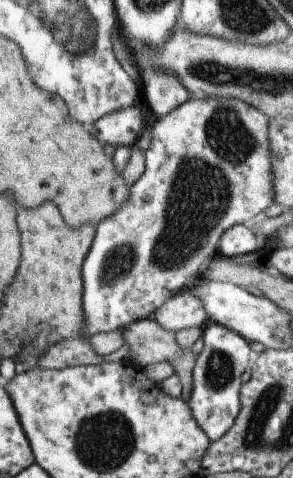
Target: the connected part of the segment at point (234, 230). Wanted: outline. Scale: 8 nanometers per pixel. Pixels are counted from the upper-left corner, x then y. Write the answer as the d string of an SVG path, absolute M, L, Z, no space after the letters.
M243 224L233 225L221 235L218 255L231 258L254 253L261 248L258 240L259 238L252 229L246 228Z

